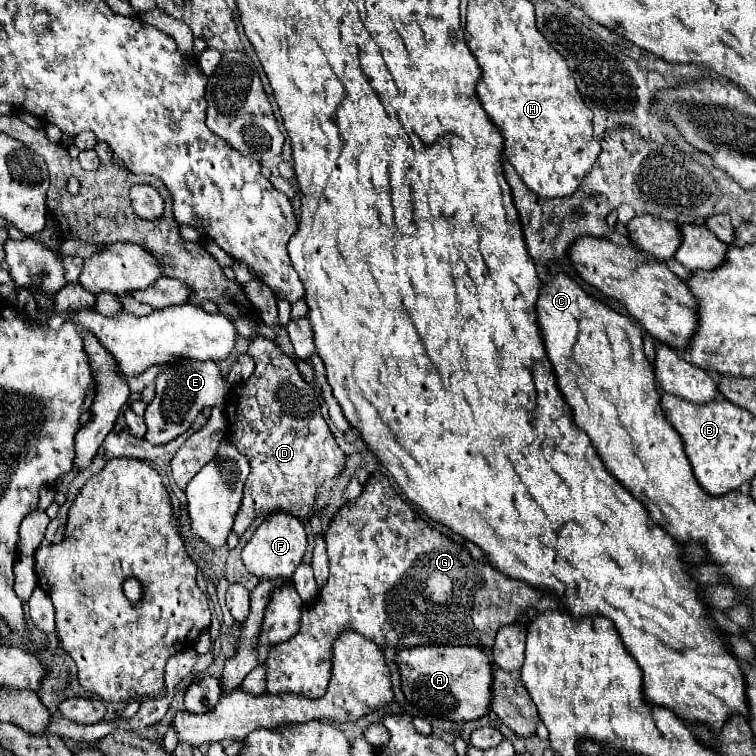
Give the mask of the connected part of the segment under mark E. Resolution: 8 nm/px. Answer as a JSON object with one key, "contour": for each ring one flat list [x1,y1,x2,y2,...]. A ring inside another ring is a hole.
{"contour":[[177,361,169,369,177,371,163,371,157,375,157,395,147,405,143,415,147,425,145,439,153,445,165,445,185,433,201,409,223,407,231,389,225,375,211,361]]}

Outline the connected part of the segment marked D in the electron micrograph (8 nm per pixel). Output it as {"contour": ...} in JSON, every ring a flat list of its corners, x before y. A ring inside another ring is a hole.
{"contour":[[255,337,247,353,255,361,255,371,245,383,239,383,231,389,229,403,225,407,225,415,231,431,229,439,243,455,249,457,251,463,251,475,247,477,243,501,235,515,235,525,233,525,233,531,237,535,243,535,247,527,253,523,253,519,263,517,267,515,267,511,275,511,275,509,283,509,295,517,305,519,315,503,317,487,327,479,339,475,345,469,345,461,347,461,347,455,337,445,331,429,323,419,321,403,315,397,313,387,303,381,293,359,265,337]]}

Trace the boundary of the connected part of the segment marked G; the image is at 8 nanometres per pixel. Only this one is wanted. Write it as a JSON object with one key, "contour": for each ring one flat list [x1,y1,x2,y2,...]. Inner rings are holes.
{"contour":[[377,471,369,477,369,483,365,485,361,497,353,503,347,503,343,505,335,517,331,519,331,525,329,529,325,531,325,543,327,543,327,557,329,557,329,581,327,585,319,591,317,595,317,601,315,605,309,609,305,607,303,609,303,617,301,617,301,629,299,633,285,641,285,643,279,643,271,649,267,661,265,661,265,667,267,667,267,693,295,693,295,695,303,695,303,697,309,697,309,699,317,699,317,697,323,697,325,695,325,689,327,689,327,683,331,679,331,647,333,647,333,641,337,639,337,635,343,631,343,629,355,629,357,633,361,633,363,637,375,641,379,647,383,645,391,645,393,649,403,649,403,647,411,647,411,645,475,645,475,647,487,647,491,649,493,647,493,641,495,641,495,635,499,631,499,627,503,625,509,625,509,623,515,623,519,613,525,609,525,607,559,607,559,599,553,597,553,593,549,591,541,591,537,593,535,587,527,585,525,581,515,581,503,573,499,573,495,567,491,567,489,563,481,563,481,561,475,561,469,551,461,545,461,543,455,543,451,537,439,533,437,529,429,527,397,493,395,489,391,487,389,479]]}

